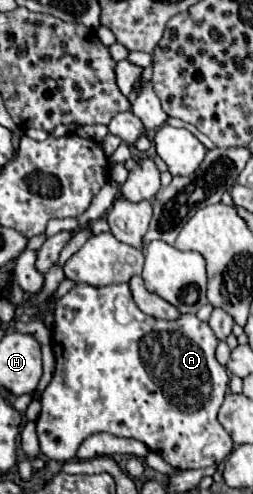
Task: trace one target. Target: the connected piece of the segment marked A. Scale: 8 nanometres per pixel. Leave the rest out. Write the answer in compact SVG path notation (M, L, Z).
M79 284L57 300L51 340L57 366L51 384L41 394L41 414L37 418L37 438L47 458L73 460L79 444L97 432L137 438L179 470L207 468L223 462L233 450L229 434L217 420L229 386L227 368L215 360L219 338L195 314L183 314L173 322L157 320L139 310L129 284L103 288Z

